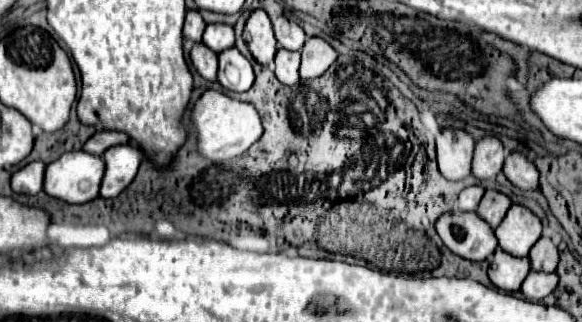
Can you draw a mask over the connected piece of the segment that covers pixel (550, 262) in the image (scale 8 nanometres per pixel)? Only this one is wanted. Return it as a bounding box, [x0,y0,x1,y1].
[530,236,558,272]

